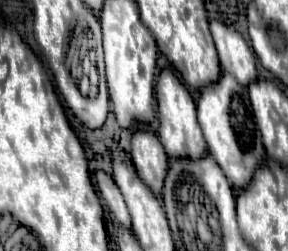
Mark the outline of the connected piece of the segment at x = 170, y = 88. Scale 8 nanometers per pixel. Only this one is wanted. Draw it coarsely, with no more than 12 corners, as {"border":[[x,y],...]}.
{"border":[[166,67],[156,85],[168,157],[202,157],[196,103]]}

